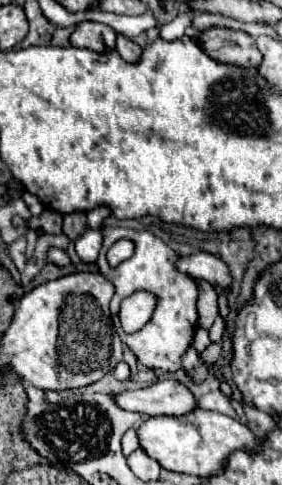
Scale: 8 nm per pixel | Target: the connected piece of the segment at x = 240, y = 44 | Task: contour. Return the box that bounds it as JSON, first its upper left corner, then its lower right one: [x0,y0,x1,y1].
[199,27,263,67]

